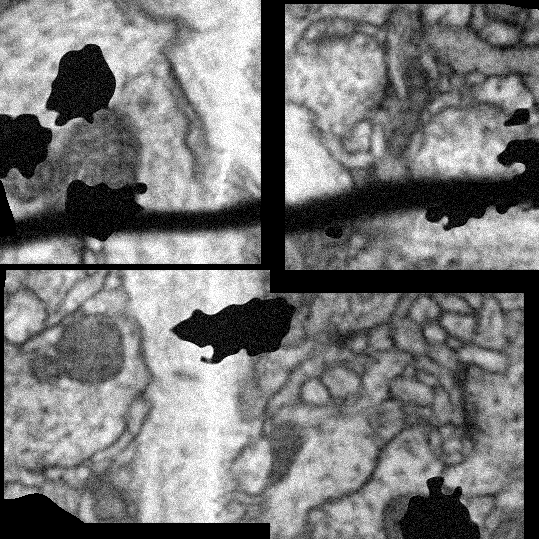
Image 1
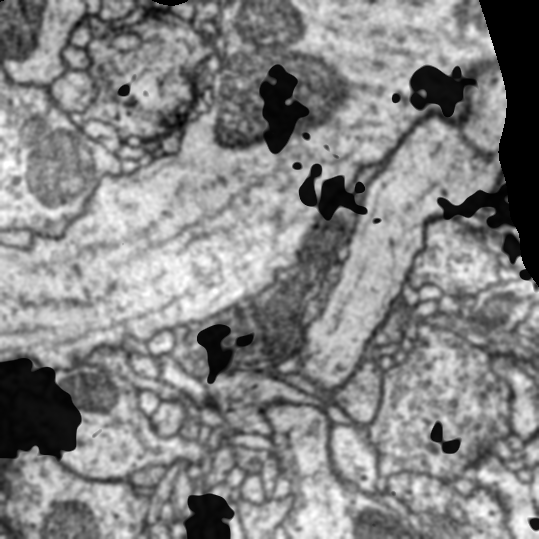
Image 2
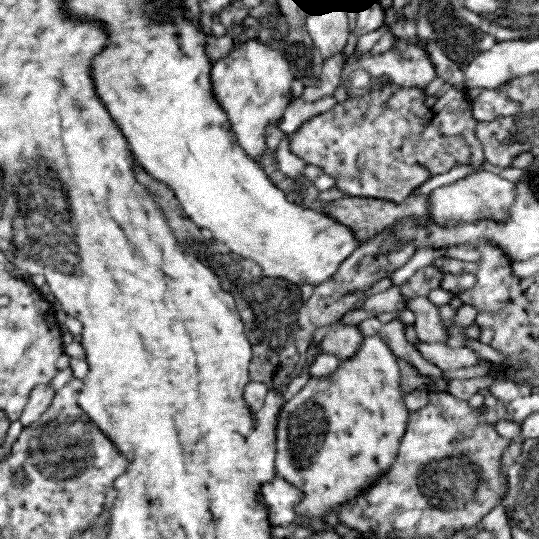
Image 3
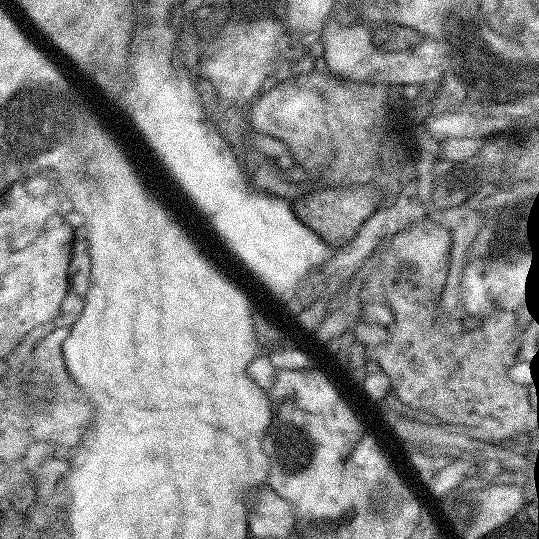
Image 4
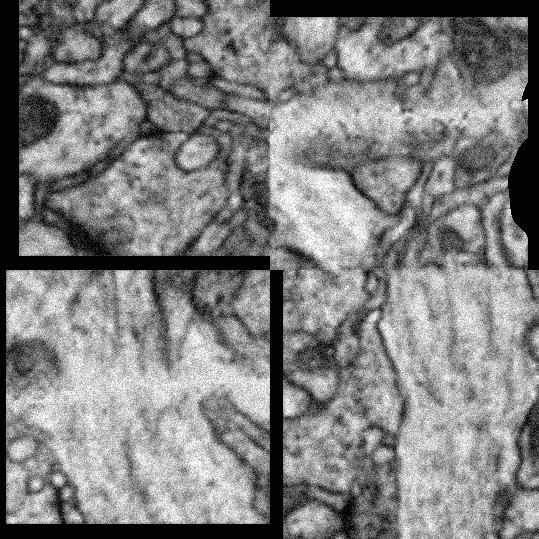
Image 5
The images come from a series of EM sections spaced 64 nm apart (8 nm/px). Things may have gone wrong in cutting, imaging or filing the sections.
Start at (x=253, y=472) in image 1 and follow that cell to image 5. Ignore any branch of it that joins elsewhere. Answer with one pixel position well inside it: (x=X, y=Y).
(x=526, y=512)

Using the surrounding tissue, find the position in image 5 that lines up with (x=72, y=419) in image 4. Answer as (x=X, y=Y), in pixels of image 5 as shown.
(x=394, y=405)

